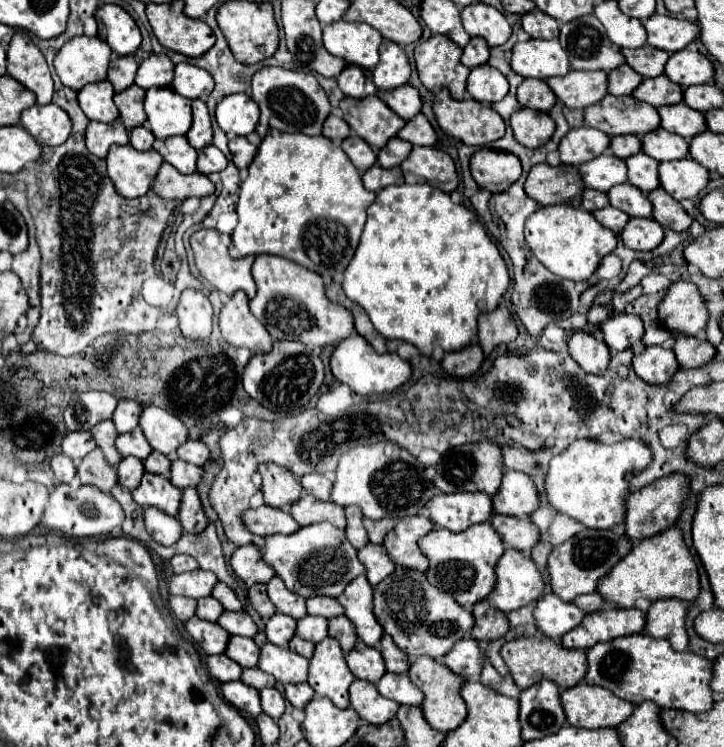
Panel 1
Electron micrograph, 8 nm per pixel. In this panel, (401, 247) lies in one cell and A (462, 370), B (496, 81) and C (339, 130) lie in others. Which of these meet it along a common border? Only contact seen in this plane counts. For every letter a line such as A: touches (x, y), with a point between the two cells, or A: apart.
A: touches (460, 349)
B: apart
C: apart

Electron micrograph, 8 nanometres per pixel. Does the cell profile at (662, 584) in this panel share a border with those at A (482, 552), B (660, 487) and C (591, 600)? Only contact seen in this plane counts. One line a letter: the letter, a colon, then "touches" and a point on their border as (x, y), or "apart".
A: apart
B: touches (653, 535)
C: touches (602, 597)

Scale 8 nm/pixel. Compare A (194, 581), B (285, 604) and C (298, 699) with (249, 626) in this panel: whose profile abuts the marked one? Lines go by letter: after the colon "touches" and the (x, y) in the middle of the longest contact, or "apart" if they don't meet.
A: apart
B: apart
C: apart

